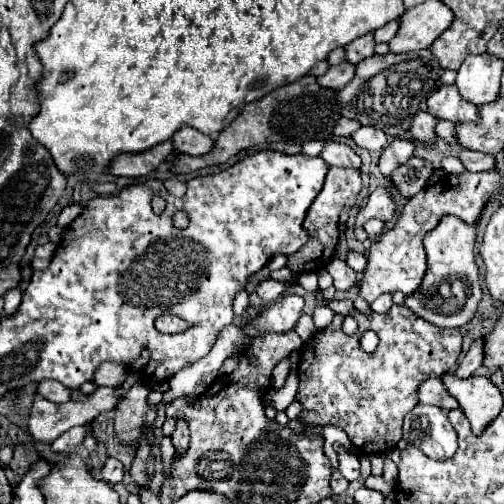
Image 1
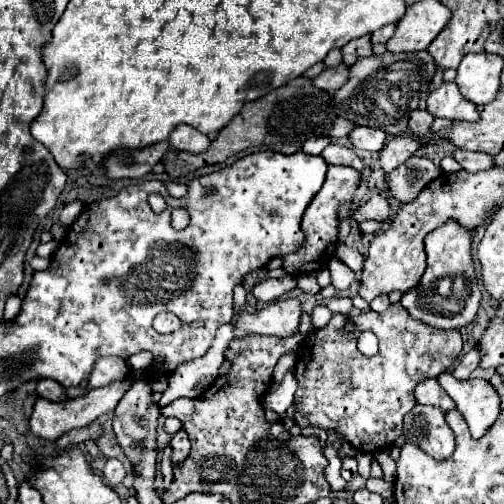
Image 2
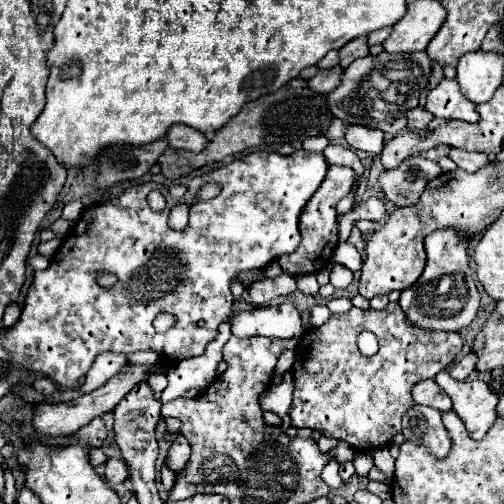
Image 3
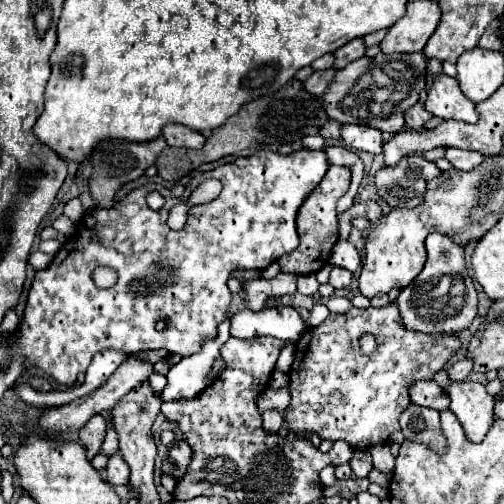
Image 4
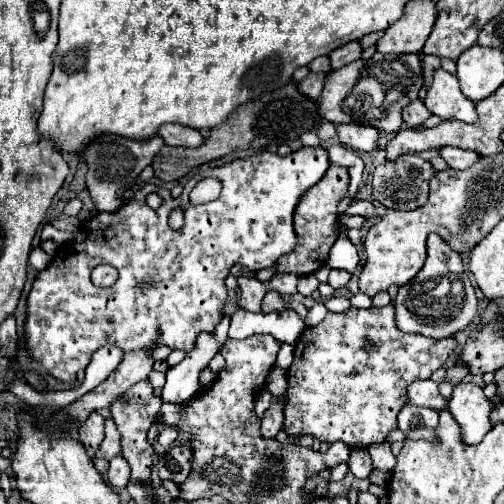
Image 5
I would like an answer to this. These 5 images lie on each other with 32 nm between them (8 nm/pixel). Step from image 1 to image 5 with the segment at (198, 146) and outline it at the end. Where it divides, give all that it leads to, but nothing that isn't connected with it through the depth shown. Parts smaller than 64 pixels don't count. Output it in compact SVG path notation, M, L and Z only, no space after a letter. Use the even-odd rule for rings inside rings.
M164 124L158 134L164 138L168 146L184 146L184 148L198 148L204 142L204 136L198 130L192 130L182 124Z

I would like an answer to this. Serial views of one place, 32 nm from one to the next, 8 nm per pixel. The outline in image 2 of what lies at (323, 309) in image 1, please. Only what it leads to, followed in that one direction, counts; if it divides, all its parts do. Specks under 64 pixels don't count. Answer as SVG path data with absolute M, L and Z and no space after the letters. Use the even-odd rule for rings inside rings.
M318 304L314 308L314 312L312 312L312 324L314 324L314 328L324 328L330 322L330 318L332 318L332 312L324 304Z

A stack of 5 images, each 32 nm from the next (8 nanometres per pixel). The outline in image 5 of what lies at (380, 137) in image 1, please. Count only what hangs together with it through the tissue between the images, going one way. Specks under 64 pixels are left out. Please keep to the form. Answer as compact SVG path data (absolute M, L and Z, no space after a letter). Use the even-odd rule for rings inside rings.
M340 124L338 126L338 138L344 146L352 150L364 150L364 152L378 152L378 130L372 126L362 124Z

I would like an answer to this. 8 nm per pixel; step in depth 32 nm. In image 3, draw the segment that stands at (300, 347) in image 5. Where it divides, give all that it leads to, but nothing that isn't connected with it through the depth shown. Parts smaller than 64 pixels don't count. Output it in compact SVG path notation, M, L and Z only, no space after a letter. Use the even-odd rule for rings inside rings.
M390 302L388 308L382 312L362 312L358 308L352 308L348 314L332 314L324 326L310 328L306 334L314 334L314 338L310 340L308 348L302 346L298 350L292 368L292 376L296 382L294 402L290 406L292 426L320 430L330 438L348 442L360 452L372 452L376 448L390 446L392 438L402 432L402 416L408 412L408 408L414 406L414 384L426 378L434 378L438 372L446 370L448 364L456 358L456 354L462 350L462 338L458 332L424 330L406 318L398 302ZM362 330L374 332L380 342L380 350L370 358L362 356L356 346L356 338Z

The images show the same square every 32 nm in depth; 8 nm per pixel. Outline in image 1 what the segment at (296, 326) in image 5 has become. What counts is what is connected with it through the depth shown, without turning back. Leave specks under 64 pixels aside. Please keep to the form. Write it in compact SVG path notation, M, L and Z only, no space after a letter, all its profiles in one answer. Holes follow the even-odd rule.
M288 294L282 300L268 306L256 320L252 320L252 324L260 332L288 332L300 318L304 304L306 300L302 296Z

